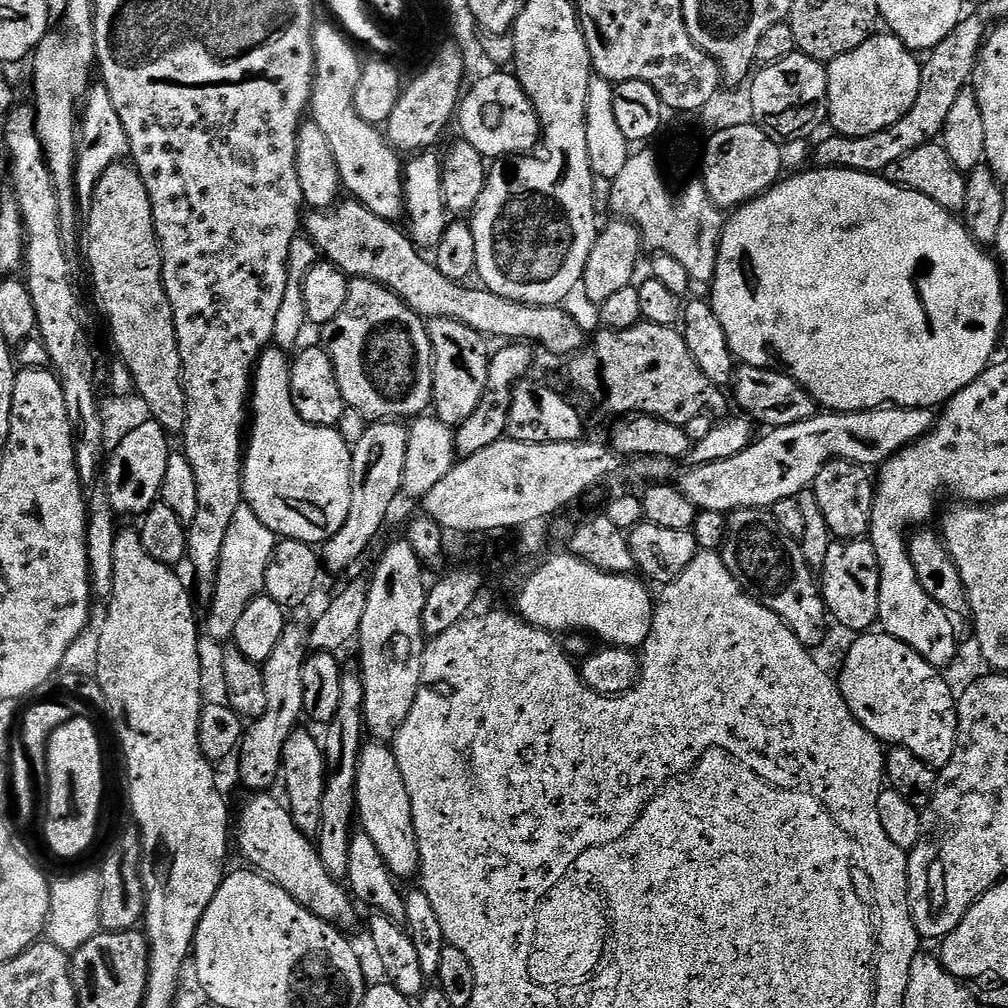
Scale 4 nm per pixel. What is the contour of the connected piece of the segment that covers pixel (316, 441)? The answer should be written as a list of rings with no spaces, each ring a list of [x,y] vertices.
[[[287,386],[281,389],[259,388],[254,392],[254,415],[250,420],[250,435],[244,454],[244,499],[247,507],[252,508],[277,537],[301,540],[313,546],[323,545],[338,534],[350,511],[350,445],[336,428],[314,426],[300,417],[298,410],[294,410],[292,391]]]

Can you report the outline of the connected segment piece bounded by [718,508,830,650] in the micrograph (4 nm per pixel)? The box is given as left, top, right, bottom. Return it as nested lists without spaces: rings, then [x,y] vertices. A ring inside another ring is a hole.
[[[740,508],[727,517],[724,542],[719,549],[726,570],[766,610],[778,614],[805,648],[816,650],[828,632],[830,617],[824,607],[821,585],[813,569],[802,558],[800,541],[790,538],[778,526],[771,511]]]

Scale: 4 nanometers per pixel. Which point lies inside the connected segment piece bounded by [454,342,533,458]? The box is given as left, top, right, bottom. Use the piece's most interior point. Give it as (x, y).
(510, 364)

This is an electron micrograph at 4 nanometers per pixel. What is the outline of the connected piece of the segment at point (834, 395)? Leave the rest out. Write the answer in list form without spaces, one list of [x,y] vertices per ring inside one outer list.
[[[813,167],[812,172],[804,172],[801,176],[792,176],[788,181],[777,182],[756,196],[746,204],[740,205],[727,217],[724,230],[720,238],[720,248],[717,254],[716,272],[710,283],[710,303],[714,314],[718,314],[718,322],[722,322],[722,330],[726,330],[726,342],[730,342],[730,350],[740,364],[749,364],[759,368],[774,368],[785,372],[790,378],[794,378],[809,392],[821,409],[829,412],[861,412],[871,408],[891,406],[893,408],[930,408],[939,409],[959,394],[974,378],[978,378],[993,363],[996,352],[996,343],[1000,340],[1000,331],[1004,328],[1004,284],[999,263],[991,255],[988,256],[985,249],[968,232],[963,219],[957,218],[953,213],[947,212],[938,202],[926,198],[926,194],[918,194],[909,188],[901,188],[890,180],[885,180],[883,175],[870,172],[855,172],[849,168],[818,168]]]

